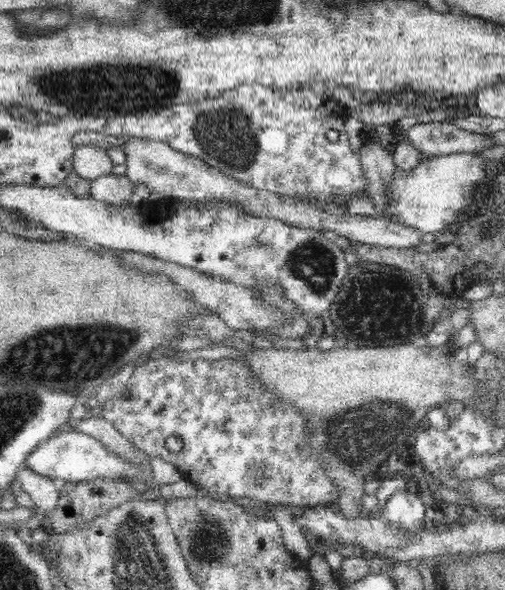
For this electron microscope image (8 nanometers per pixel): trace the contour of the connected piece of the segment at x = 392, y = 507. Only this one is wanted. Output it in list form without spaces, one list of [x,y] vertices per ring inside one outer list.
[[[398,490],[386,501],[379,516],[393,526],[419,531],[423,528],[424,503],[419,493]]]

